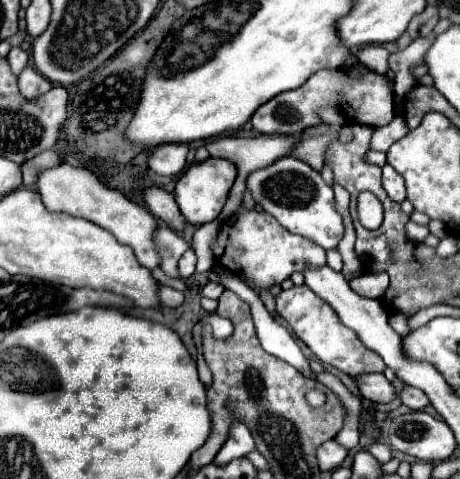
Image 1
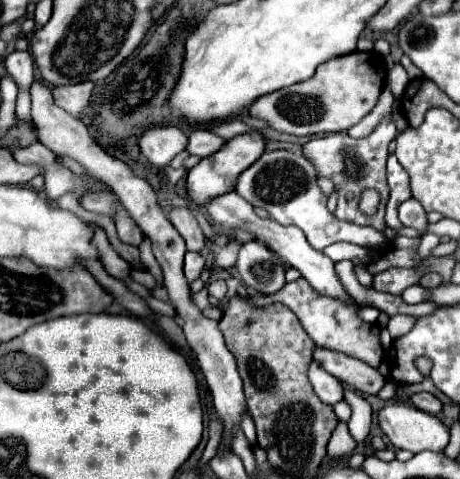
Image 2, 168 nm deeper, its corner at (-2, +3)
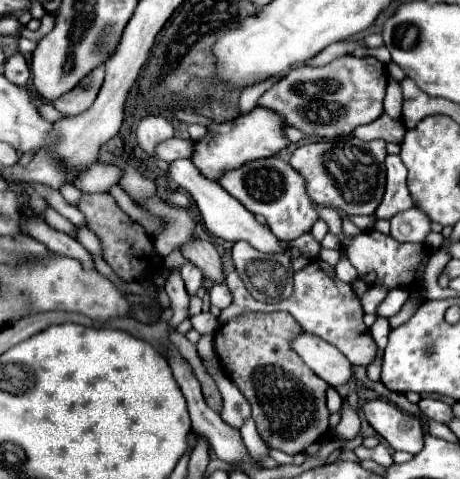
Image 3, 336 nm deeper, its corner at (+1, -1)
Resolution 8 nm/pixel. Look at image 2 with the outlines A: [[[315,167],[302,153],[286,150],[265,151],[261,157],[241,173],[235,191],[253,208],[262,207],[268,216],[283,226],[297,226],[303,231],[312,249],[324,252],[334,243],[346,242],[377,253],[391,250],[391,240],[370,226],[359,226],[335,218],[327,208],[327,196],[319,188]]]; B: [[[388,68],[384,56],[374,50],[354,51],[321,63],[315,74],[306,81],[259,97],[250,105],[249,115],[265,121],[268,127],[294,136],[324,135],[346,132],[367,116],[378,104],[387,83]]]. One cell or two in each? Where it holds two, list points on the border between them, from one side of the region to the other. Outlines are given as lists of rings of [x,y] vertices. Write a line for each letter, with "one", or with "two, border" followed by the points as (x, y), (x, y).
A: one
B: one

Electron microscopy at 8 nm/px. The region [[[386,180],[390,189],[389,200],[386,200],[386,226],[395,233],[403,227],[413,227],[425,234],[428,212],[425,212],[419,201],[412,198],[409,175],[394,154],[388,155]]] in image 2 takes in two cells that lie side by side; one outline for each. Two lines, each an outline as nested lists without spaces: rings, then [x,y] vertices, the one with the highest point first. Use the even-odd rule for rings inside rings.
[[[394,154],[388,155],[386,180],[390,189],[390,197],[386,200],[385,222],[387,227],[391,227],[397,233],[404,227],[398,216],[398,207],[403,201],[412,198],[412,192],[409,175]]]
[[[409,198],[407,201],[403,201],[398,207],[398,216],[403,226],[413,227],[421,234],[425,234],[428,227],[427,213],[421,206],[421,203],[416,201],[415,198]]]

